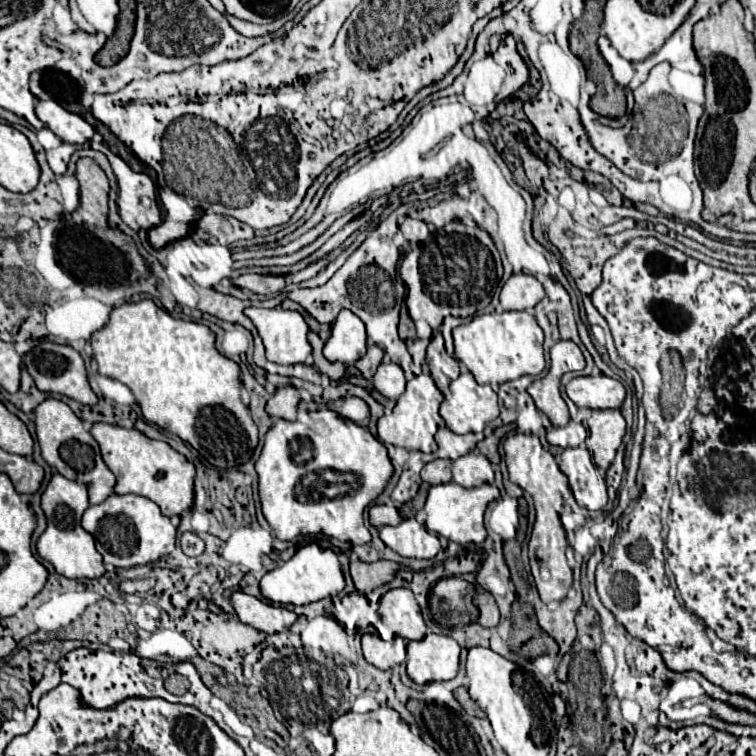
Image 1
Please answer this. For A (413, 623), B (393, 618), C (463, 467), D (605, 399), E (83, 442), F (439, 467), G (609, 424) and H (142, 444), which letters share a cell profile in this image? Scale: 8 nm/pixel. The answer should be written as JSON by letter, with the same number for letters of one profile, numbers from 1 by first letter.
{"A":1,"B":1,"C":2,"D":3,"E":4,"F":5,"G":6,"H":7}

